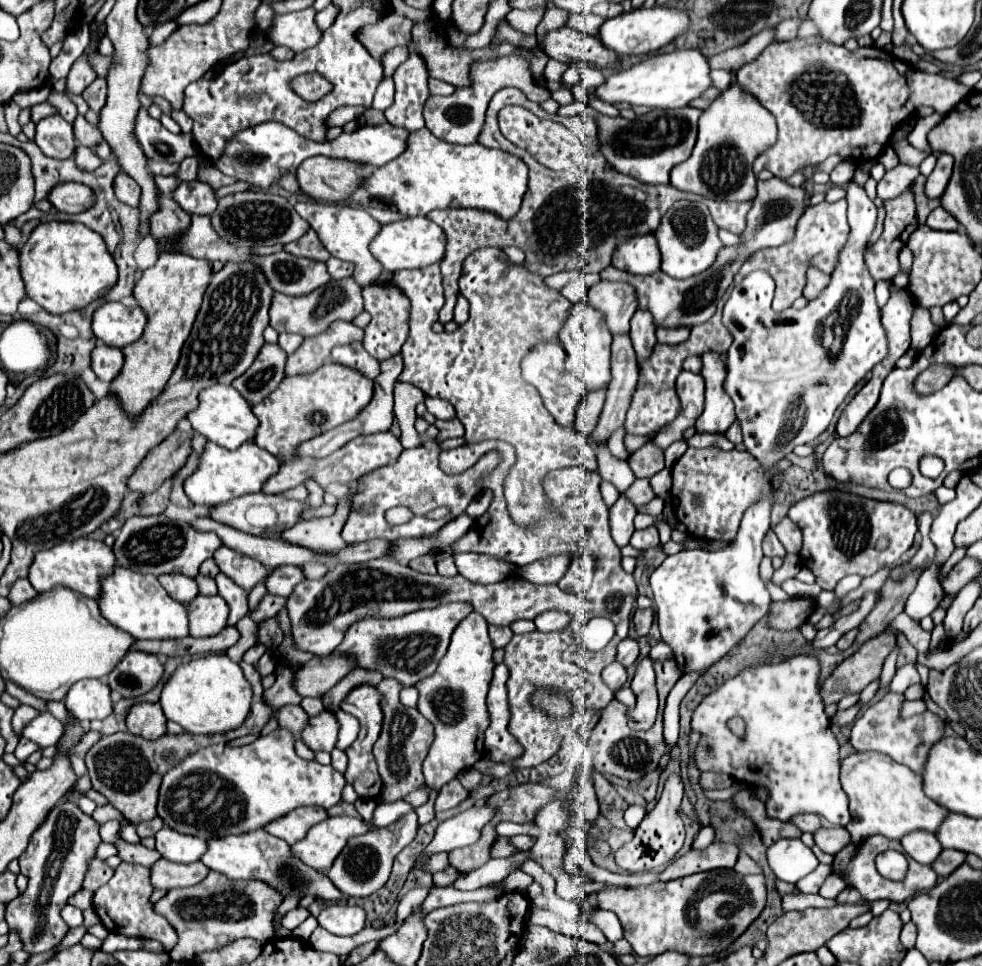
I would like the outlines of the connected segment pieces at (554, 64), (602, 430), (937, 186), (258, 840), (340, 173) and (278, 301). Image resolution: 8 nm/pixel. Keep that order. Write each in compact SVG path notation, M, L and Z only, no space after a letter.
M549 60L549 64L547 64L547 68L545 68L545 78L547 80L555 80L555 82L559 82L561 80L561 74L567 70L567 64L563 64L563 62L557 62L557 60Z
M615 336L611 346L611 374L613 380L607 388L607 398L603 404L603 412L599 416L595 428L595 440L607 440L609 434L625 422L625 414L633 400L639 366L635 360L635 350L631 346L629 336Z
M939 154L935 170L931 172L931 176L927 178L925 184L925 194L929 198L939 198L951 178L951 170L953 170L953 158L949 154Z
M255 830L243 836L225 836L223 840L209 840L209 852L203 854L201 860L209 870L221 872L231 880L261 880L275 888L281 896L301 894L301 896L317 896L321 900L341 900L343 894L333 886L327 874L317 872L315 868L309 868L303 864L297 856L291 854L291 846L265 832Z
M327 156L307 158L297 172L299 186L311 200L347 200L365 182L359 172L367 168L361 162L337 160Z
M343 278L343 280L331 280L329 284L313 290L311 294L305 296L287 296L287 294L275 294L271 302L271 326L277 332L295 332L301 336L317 336L325 332L335 320L353 320L357 314L363 312L363 296L361 296L361 286L355 284L355 278Z

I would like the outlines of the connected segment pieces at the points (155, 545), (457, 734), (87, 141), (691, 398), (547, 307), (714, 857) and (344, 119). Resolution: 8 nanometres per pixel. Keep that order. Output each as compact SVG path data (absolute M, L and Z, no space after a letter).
M133 516L117 532L113 554L117 564L139 574L169 574L179 572L195 578L201 562L213 556L215 548L221 546L221 540L213 532L195 532L187 522L169 520L167 516Z
M471 612L461 624L455 628L451 636L451 644L447 654L441 658L435 674L421 680L415 688L419 690L419 712L435 726L435 742L429 748L429 754L423 762L423 774L429 788L441 788L449 780L453 780L459 772L471 768L483 756L483 732L487 730L487 688L493 676L493 646L487 634L487 620L477 612Z
M81 114L73 122L73 132L75 132L75 140L87 148L95 148L97 144L103 142L103 134L95 130Z
M683 370L676 380L676 392L681 400L681 412L675 422L667 426L669 436L655 436L653 444L662 444L659 448L666 450L673 442L681 440L681 432L689 426L695 424L699 414L703 412L703 402L705 402L705 382L701 374L693 374Z
M483 248L473 252L463 266L463 276L459 280L461 294L471 304L471 316L465 324L461 324L451 334L435 334L431 324L421 324L421 296L407 296L411 302L409 308L409 336L402 346L401 356L405 368L399 376L401 382L415 384L427 396L439 396L453 404L457 418L465 426L467 442L499 438L507 440L517 450L517 462L511 468L505 480L505 498L509 504L509 514L513 522L521 528L535 528L543 518L553 518L557 512L551 506L543 490L543 478L557 468L582 465L588 471L596 471L598 464L587 438L575 430L575 426L561 426L543 406L543 400L535 386L523 380L521 376L521 360L523 356L537 346L539 342L557 342L559 330L571 310L571 302L563 298L557 290L549 290L543 284L543 278L531 274L525 266L513 266L505 252L499 248Z
M713 842L703 850L691 848L687 854L669 862L667 868L661 872L659 880L667 882L667 880L683 878L695 872L715 870L715 868L733 868L737 858L739 858L739 848L727 842Z
M343 106L343 108L337 108L333 114L331 114L331 126L343 126L351 120L357 120L367 108L363 106Z

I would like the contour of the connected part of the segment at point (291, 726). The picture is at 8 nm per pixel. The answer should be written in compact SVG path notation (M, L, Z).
M283 706L277 712L277 722L279 722L279 726L283 726L289 732L293 732L295 736L299 736L299 732L303 732L303 728L307 728L307 724L309 724L309 716L301 706Z

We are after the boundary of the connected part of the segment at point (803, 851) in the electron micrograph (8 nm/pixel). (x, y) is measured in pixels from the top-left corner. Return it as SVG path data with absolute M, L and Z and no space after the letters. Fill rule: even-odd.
M779 840L767 850L769 866L775 872L775 876L783 882L795 884L797 880L805 878L819 866L815 854L811 848L807 848L801 840ZM773 848L783 848L777 854L773 854Z

